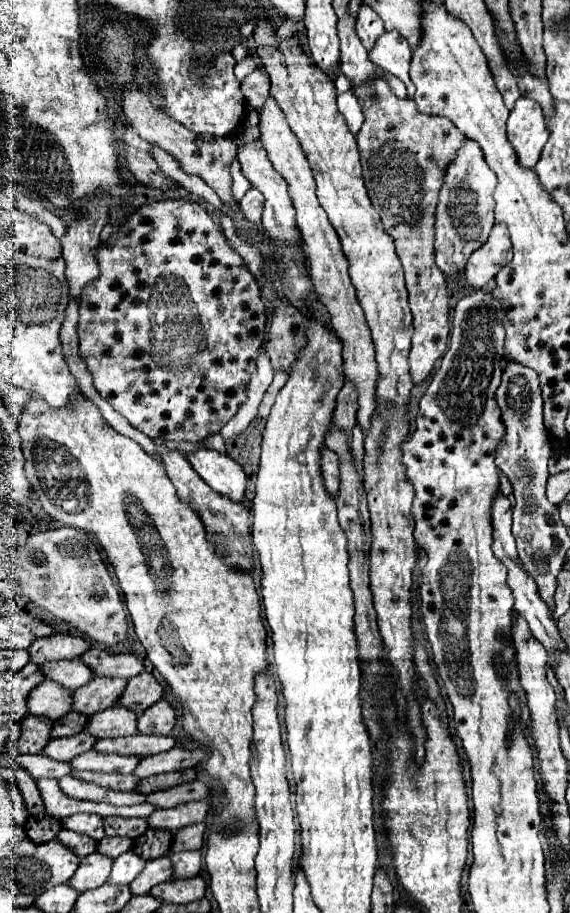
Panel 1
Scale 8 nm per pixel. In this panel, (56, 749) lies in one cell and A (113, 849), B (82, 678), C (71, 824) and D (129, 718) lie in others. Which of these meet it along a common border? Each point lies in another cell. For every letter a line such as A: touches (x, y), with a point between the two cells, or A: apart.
A: apart
B: apart
C: apart
D: touches (89, 734)

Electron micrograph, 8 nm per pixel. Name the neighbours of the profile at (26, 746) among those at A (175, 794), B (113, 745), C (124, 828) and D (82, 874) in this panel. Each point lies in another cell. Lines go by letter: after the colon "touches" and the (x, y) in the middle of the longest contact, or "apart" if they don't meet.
A: apart
B: apart
C: apart
D: apart

